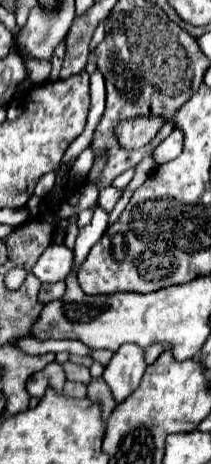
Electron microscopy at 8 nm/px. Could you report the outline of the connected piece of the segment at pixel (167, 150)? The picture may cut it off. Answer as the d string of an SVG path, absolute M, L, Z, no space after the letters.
M174 126L174 130L170 132L170 136L154 150L156 164L164 164L164 162L174 160L182 152L182 146L184 146L184 134L182 134L180 128Z

